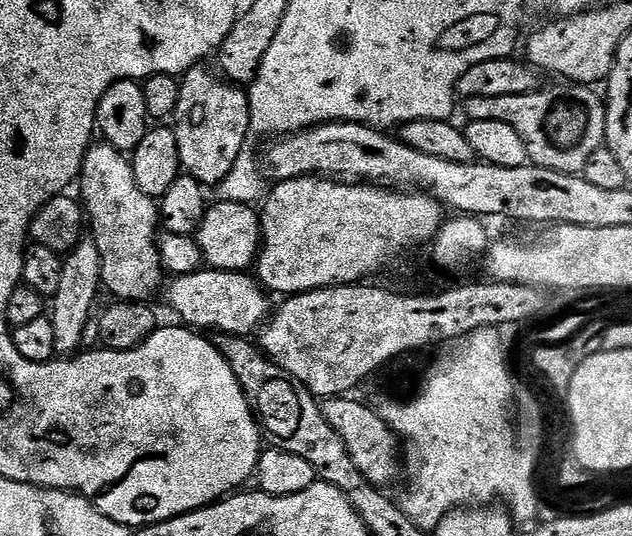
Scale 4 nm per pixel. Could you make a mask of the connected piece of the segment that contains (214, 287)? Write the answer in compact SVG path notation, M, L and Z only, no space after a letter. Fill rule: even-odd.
M203 267L192 275L174 277L171 282L166 297L170 300L171 307L178 312L178 317L182 320L179 322L198 331L215 329L215 334L218 335L249 338L259 332L260 326L272 313L267 290L246 271L233 273Z

